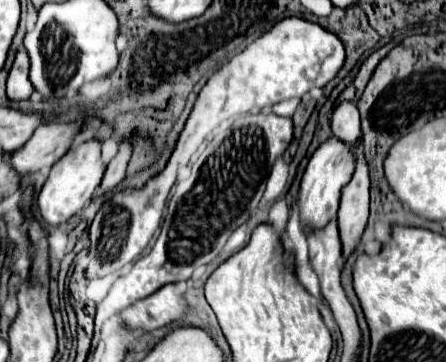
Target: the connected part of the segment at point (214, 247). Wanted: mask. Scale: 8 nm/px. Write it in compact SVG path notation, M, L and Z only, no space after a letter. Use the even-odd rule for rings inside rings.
M287 17L279 21L271 31L263 33L253 43L249 43L241 53L237 53L231 61L227 61L219 71L215 71L209 77L209 81L205 83L205 87L199 91L195 99L195 105L185 121L183 131L179 133L179 139L175 143L175 149L165 169L159 171L155 177L151 177L145 183L145 187L139 191L135 189L115 191L109 199L105 199L105 203L101 205L101 209L97 211L95 219L89 225L91 245L89 245L89 265L85 269L87 277L89 273L93 273L93 269L111 269L111 263L117 263L119 269L125 267L129 261L137 259L129 275L119 279L113 285L111 293L97 307L97 317L95 317L97 337L99 337L99 325L105 319L113 317L115 313L123 311L135 301L149 297L151 293L155 293L167 283L187 281L197 267L211 263L211 259L219 255L231 233L247 221L247 205L249 205L249 215L257 209L265 191L271 165L291 143L292 117L303 95L311 87L325 87L337 75L343 61L345 61L345 49L337 35L325 31L317 23L299 17ZM172 197L173 209L169 211L169 215L163 216L163 211L168 207L168 201Z

